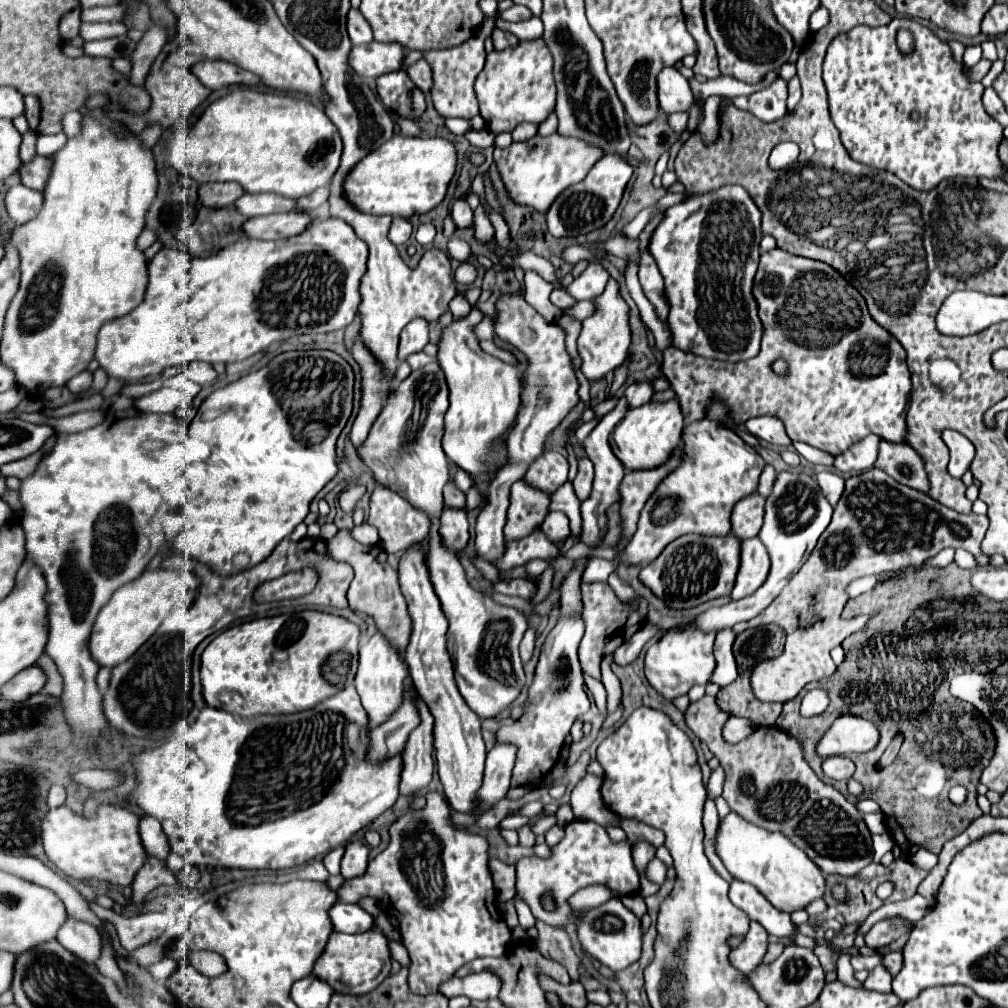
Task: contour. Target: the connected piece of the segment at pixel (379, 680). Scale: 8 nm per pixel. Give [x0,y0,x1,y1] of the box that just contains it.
[355,630,407,728]

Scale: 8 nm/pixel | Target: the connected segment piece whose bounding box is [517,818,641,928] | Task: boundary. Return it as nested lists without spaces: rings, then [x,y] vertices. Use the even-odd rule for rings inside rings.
[[[573,818],[565,826],[565,838],[553,846],[553,856],[543,862],[543,858],[523,858],[517,862],[517,898],[523,900],[535,918],[551,924],[551,926],[563,926],[569,916],[571,908],[567,906],[569,898],[569,870],[573,874],[573,880],[579,888],[585,888],[589,884],[605,884],[615,892],[621,892],[627,888],[629,882],[635,880],[633,892],[639,890],[639,870],[633,864],[631,856],[631,842],[625,838],[621,842],[613,842],[603,826],[599,826],[593,820],[581,820]],[[551,894],[555,910],[543,908],[543,896]]]

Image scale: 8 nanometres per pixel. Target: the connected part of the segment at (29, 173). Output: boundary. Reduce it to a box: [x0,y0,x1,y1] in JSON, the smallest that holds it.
[19,156,51,190]

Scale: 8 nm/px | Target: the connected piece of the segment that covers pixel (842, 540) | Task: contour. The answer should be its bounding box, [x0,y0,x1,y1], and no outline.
[732,440,989,704]

